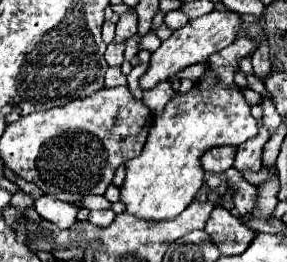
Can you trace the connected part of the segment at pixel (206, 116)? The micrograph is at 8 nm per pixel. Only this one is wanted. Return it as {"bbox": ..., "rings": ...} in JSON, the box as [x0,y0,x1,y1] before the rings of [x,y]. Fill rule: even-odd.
{"bbox":[120,36,258,220],"rings":[[[238,36],[228,48],[210,56],[206,60],[208,72],[186,94],[174,94],[162,114],[156,116],[142,154],[126,162],[126,180],[120,190],[120,200],[130,214],[146,220],[176,218],[194,200],[204,182],[204,168],[200,164],[202,154],[222,144],[240,146],[258,134],[258,120],[252,118],[250,104],[234,82],[240,60],[252,56],[256,48],[256,40]]]}

